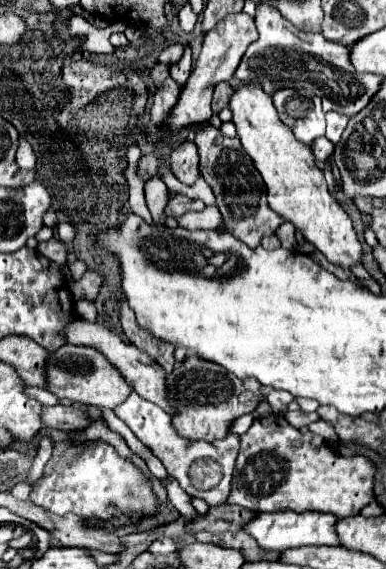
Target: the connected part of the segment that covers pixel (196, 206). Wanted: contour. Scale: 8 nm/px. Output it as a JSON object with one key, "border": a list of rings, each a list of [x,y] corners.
{"border":[[[174,195],[174,197],[168,201],[164,213],[166,213],[166,217],[176,219],[176,217],[180,217],[180,215],[184,215],[186,212],[199,212],[205,207],[206,205],[200,200],[188,199],[186,195]]]}

